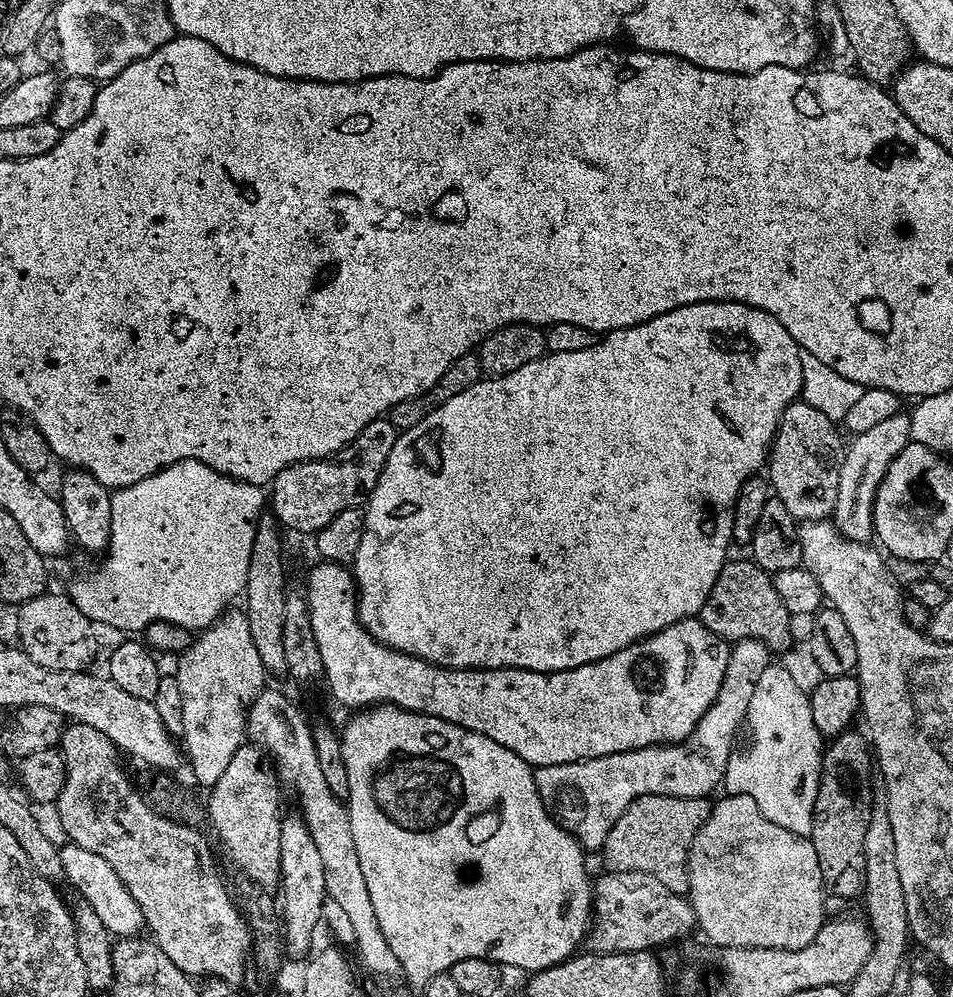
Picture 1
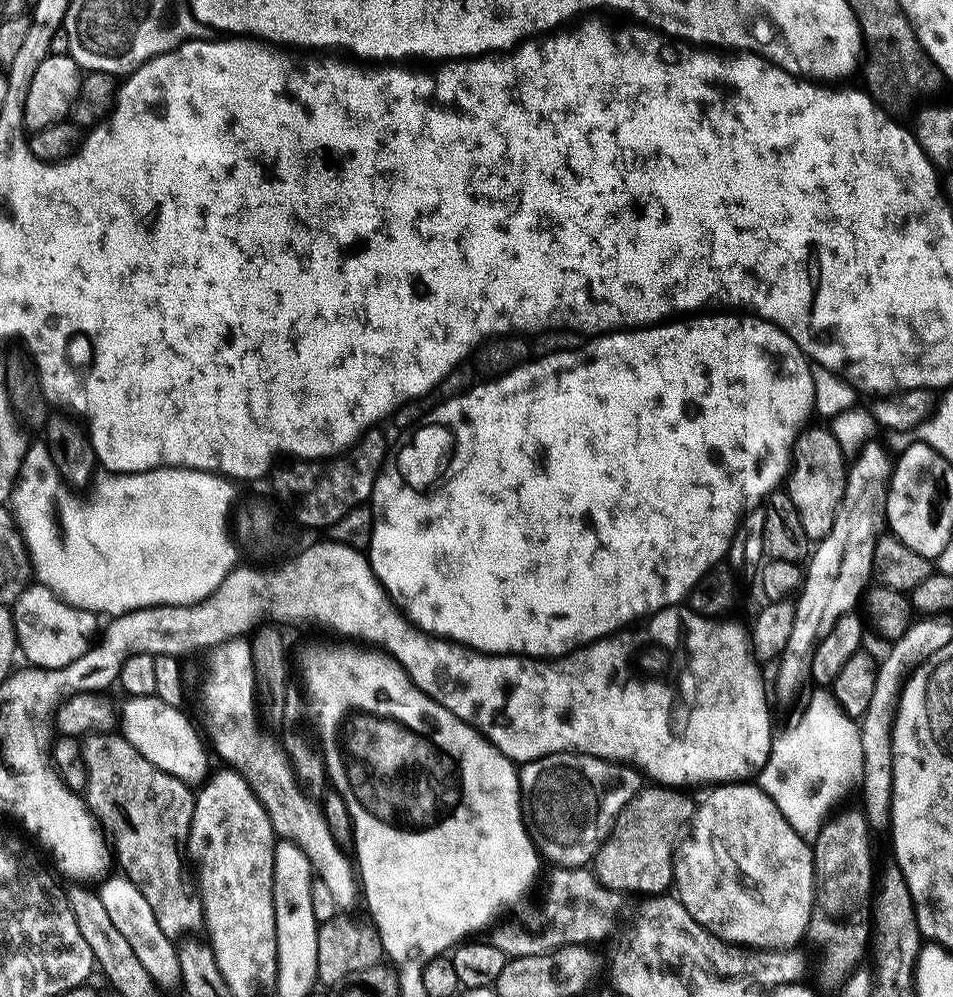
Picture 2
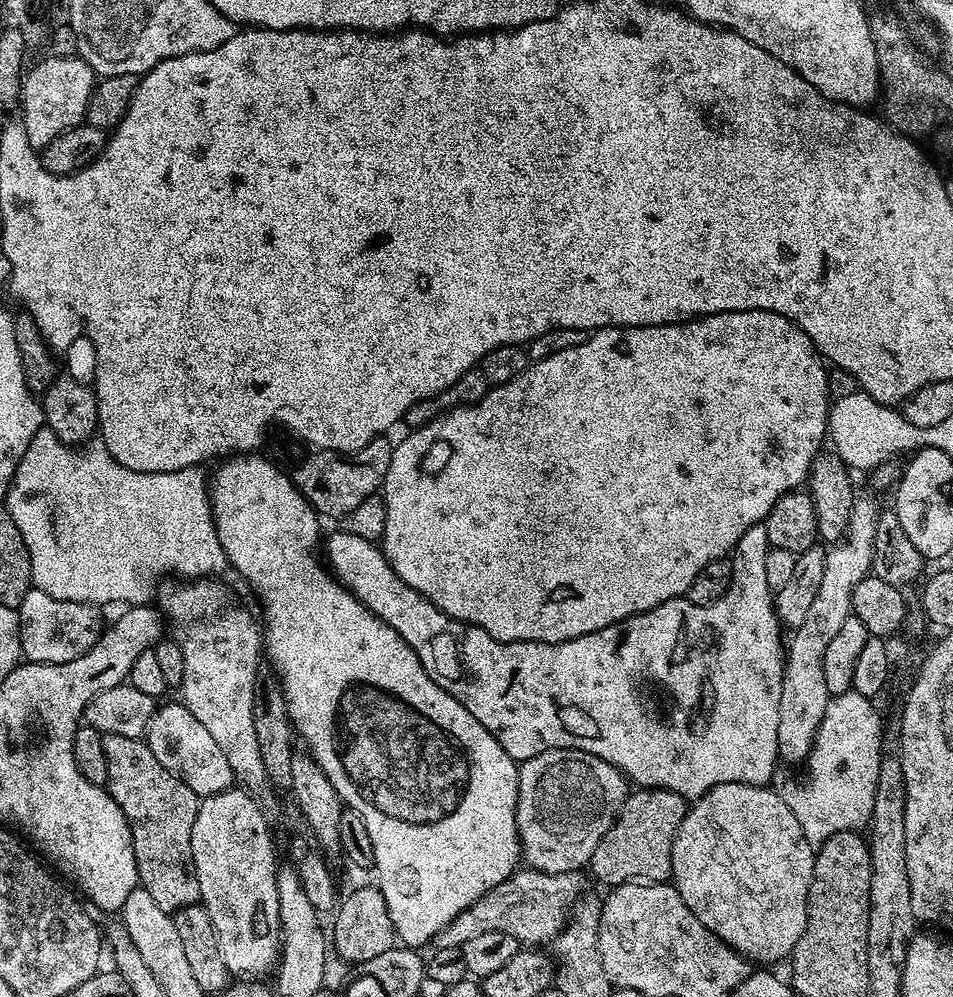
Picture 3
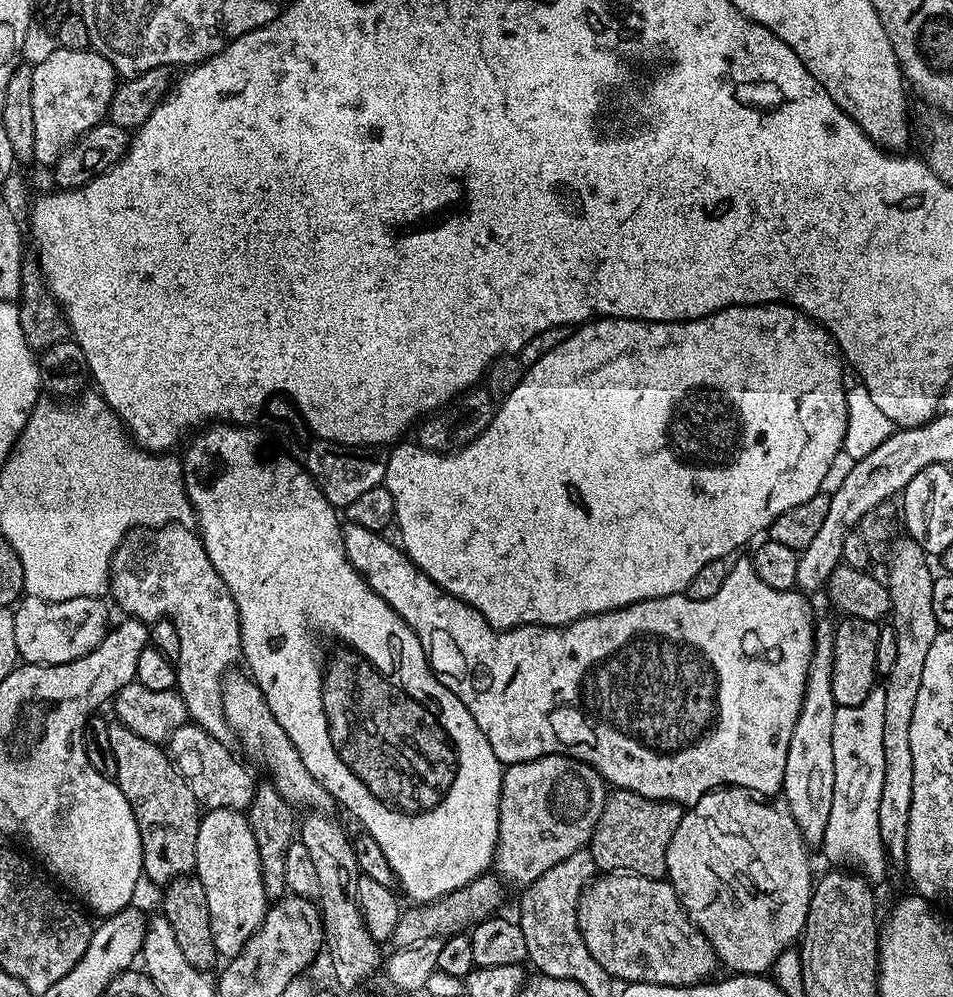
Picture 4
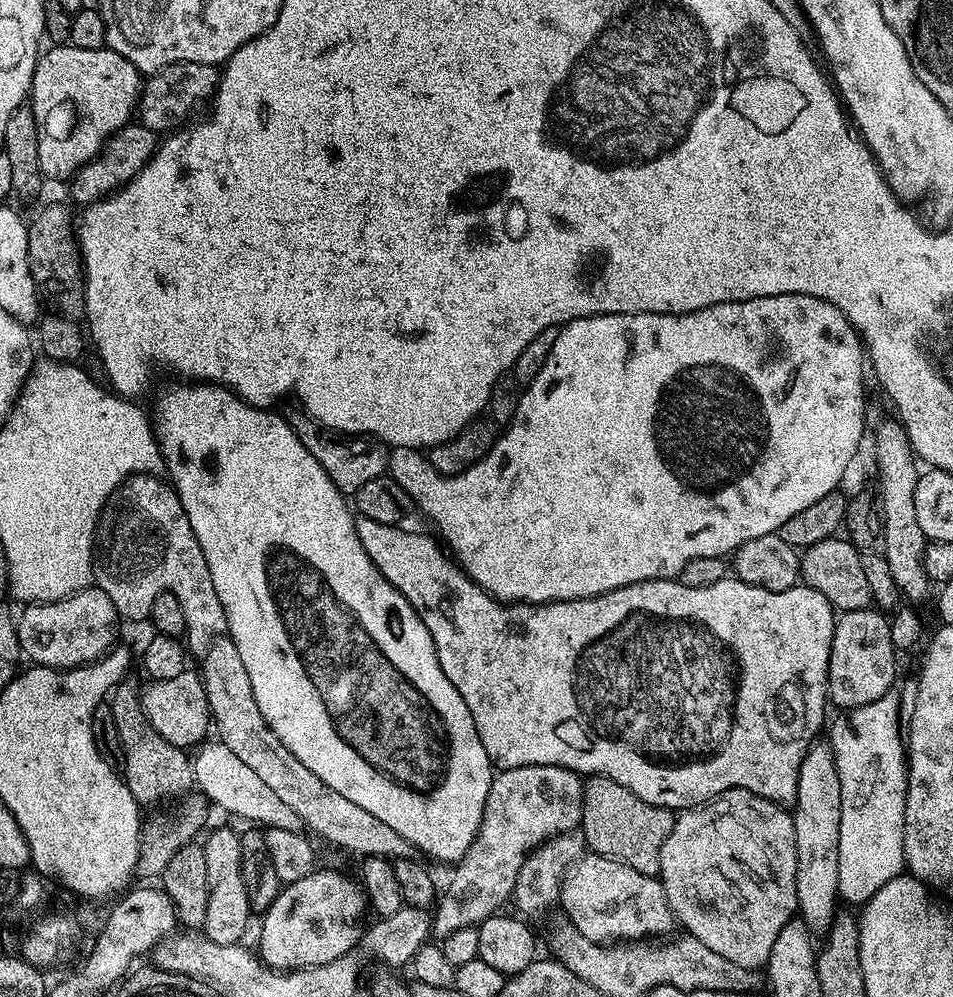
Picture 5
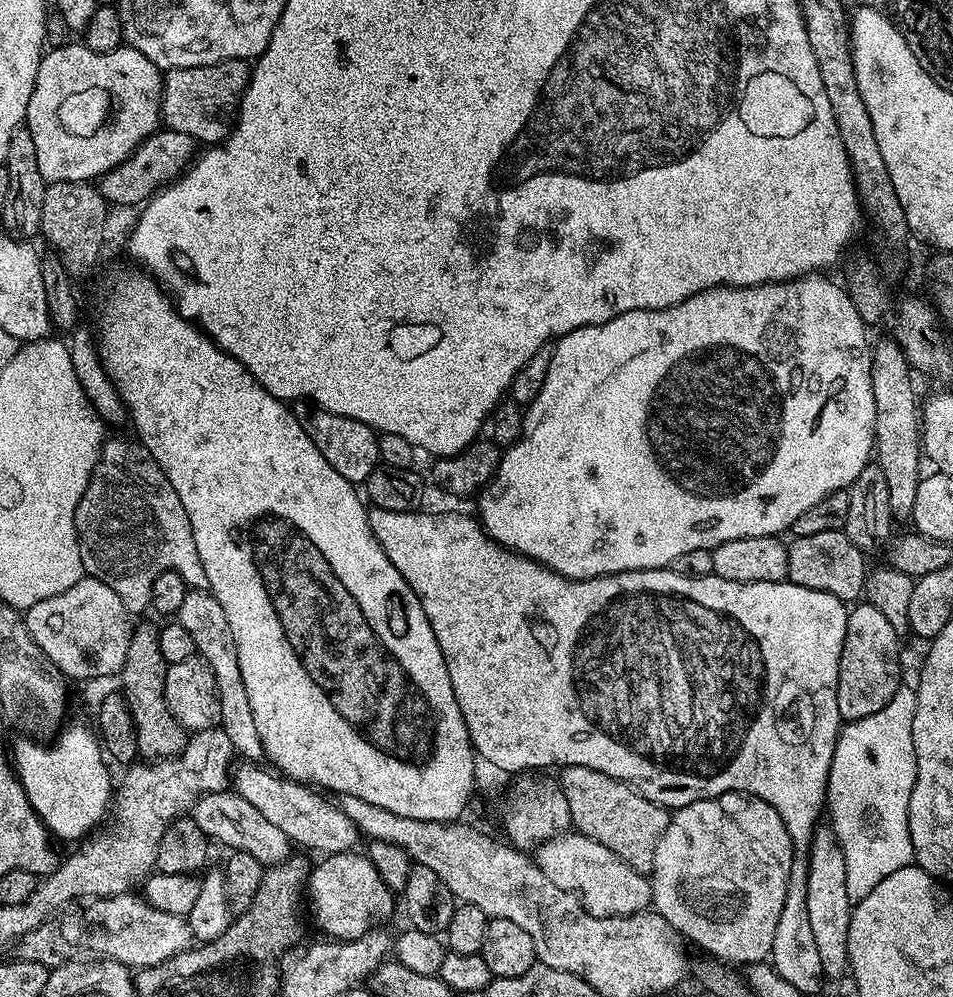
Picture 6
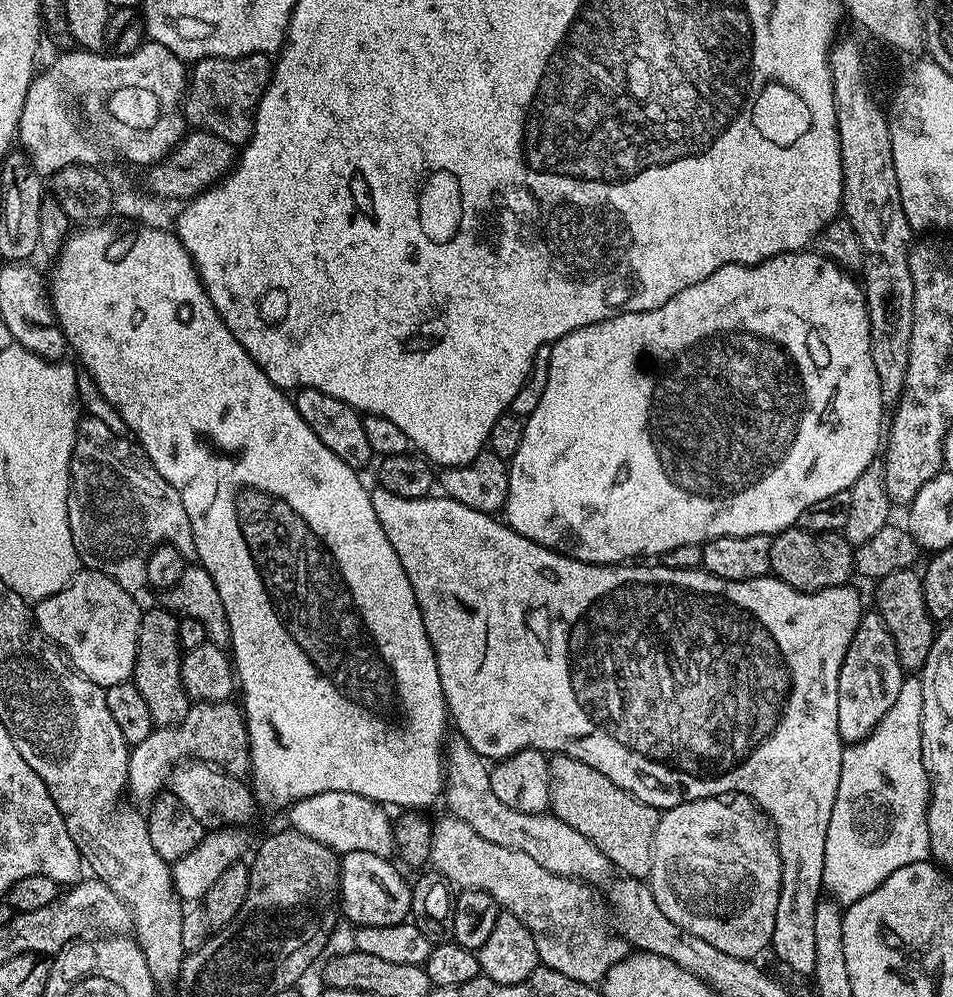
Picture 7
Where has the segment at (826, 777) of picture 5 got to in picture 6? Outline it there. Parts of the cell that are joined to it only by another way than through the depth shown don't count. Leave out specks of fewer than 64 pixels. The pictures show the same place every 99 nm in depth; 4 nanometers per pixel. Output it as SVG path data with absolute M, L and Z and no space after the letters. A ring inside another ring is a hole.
M817 827L812 836L812 844L806 853L808 861L808 877L806 878L806 911L810 918L810 927L814 933L814 943L818 945L818 959L822 961L822 970L829 981L836 980L849 971L848 939L850 938L850 918L854 902L850 894L846 894L846 864L840 849L840 843L832 833L831 827Z

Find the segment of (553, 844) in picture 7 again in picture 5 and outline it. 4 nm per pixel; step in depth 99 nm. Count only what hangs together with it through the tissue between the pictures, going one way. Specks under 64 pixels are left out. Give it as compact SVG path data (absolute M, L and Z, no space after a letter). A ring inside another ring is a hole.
M585 854L578 861L578 869L565 875L564 885L560 887L559 903L564 904L567 923L586 934L595 944L609 942L635 942L645 938L656 938L659 932L668 932L674 928L674 917L666 902L666 890L655 876L647 876L620 860L607 860L605 856Z

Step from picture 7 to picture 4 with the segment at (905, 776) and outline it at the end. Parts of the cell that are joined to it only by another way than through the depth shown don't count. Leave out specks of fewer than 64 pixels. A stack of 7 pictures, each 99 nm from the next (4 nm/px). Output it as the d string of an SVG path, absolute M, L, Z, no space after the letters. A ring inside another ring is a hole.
M877 686L858 706L837 707L834 714L834 800L826 822L822 851L832 866L847 866L877 882L890 868L882 836L878 830L878 802L882 798L882 778L886 778L886 753L882 750L882 722L886 694Z

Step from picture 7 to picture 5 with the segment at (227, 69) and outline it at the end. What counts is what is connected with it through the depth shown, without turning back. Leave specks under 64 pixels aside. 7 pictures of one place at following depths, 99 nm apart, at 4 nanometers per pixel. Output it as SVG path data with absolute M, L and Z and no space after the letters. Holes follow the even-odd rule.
M178 62L162 70L151 73L143 81L138 101L138 120L157 134L167 133L181 127L180 123L195 110L199 104L207 105L215 97L216 86L221 73L217 65L202 62Z

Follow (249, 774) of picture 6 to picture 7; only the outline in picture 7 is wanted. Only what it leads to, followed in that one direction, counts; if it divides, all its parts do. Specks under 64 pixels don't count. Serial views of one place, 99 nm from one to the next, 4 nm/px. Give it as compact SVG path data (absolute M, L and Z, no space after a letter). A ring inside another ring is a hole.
M323 792L295 801L287 809L286 815L295 831L322 842L337 854L362 850L366 854L388 858L394 852L394 824L390 816L388 820L388 812L385 805L377 804L370 798L362 798L362 794Z

